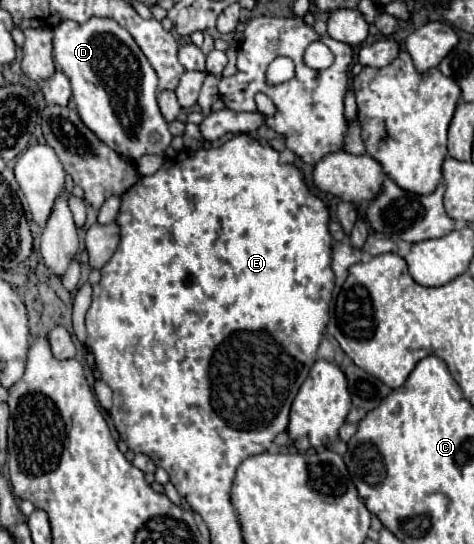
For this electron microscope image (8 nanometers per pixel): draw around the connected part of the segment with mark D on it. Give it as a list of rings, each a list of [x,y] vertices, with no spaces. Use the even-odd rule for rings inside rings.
[[[91,17],[83,25],[63,21],[55,27],[53,57],[71,81],[81,121],[99,141],[131,161],[139,161],[143,155],[165,157],[173,137],[157,107],[157,73],[123,27],[99,17]]]

